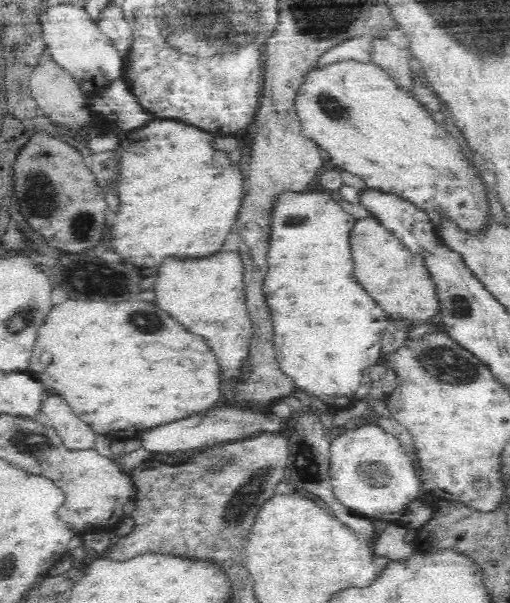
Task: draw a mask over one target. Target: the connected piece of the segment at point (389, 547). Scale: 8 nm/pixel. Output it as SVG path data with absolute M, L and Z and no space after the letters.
M389 519L389 525L371 542L374 556L387 557L389 561L412 559L416 549L404 541L406 531L403 524Z

